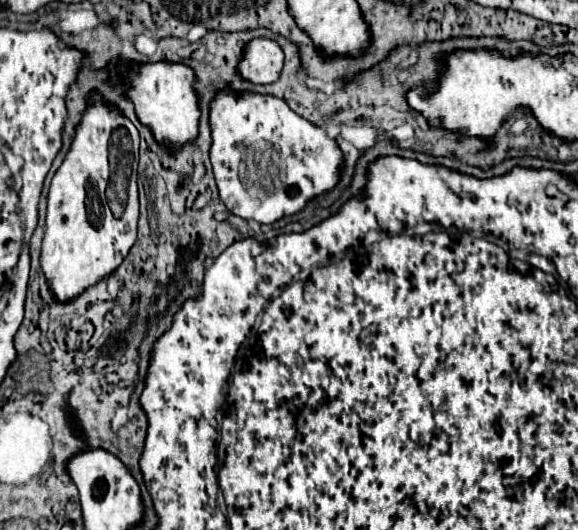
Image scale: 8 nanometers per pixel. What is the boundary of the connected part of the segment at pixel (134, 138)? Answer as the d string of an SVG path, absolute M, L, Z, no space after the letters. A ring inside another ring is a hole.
M99 99L89 103L83 121L77 127L69 155L57 169L49 187L41 269L57 301L75 301L81 293L85 293L85 289L97 285L101 277L109 277L109 273L113 273L113 269L121 265L121 261L133 247L139 220L139 193L135 183L139 145L140 135L128 118L115 109L105 107ZM110 137L111 149L108 157Z

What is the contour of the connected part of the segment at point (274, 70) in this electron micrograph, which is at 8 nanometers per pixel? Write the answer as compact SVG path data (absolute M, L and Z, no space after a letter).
M255 37L241 49L237 73L255 85L275 83L283 71L283 49L269 37Z

